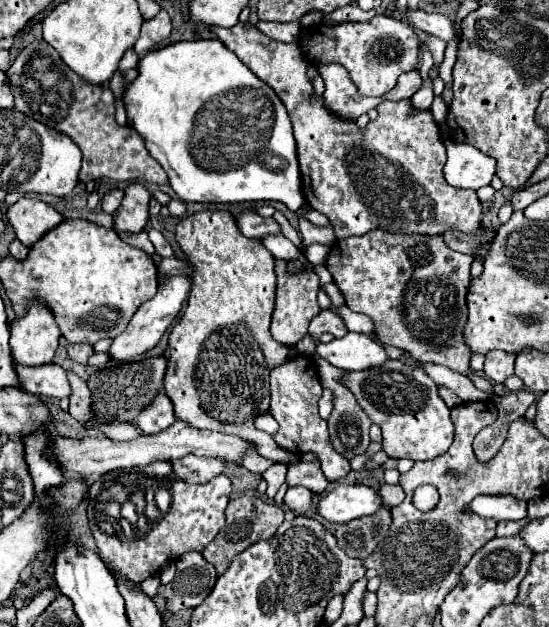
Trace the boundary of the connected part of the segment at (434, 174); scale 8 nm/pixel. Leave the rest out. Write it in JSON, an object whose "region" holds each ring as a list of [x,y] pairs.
{"region":[[[238,23],[230,29],[212,27],[218,33],[218,39],[264,83],[268,83],[280,101],[284,103],[296,139],[296,155],[300,161],[302,173],[302,191],[306,203],[318,213],[326,215],[334,227],[336,239],[364,235],[372,229],[386,229],[392,233],[424,233],[424,235],[442,235],[448,229],[458,229],[464,233],[474,233],[480,229],[482,207],[476,191],[454,189],[444,181],[444,161],[446,147],[438,135],[438,127],[432,119],[430,111],[416,111],[410,115],[408,101],[382,101],[378,105],[378,119],[368,121],[364,129],[358,129],[356,121],[344,121],[342,117],[332,117],[324,109],[324,99],[314,93],[312,81],[306,71],[310,63],[302,55],[298,43],[280,43],[266,37],[254,25]]]}

